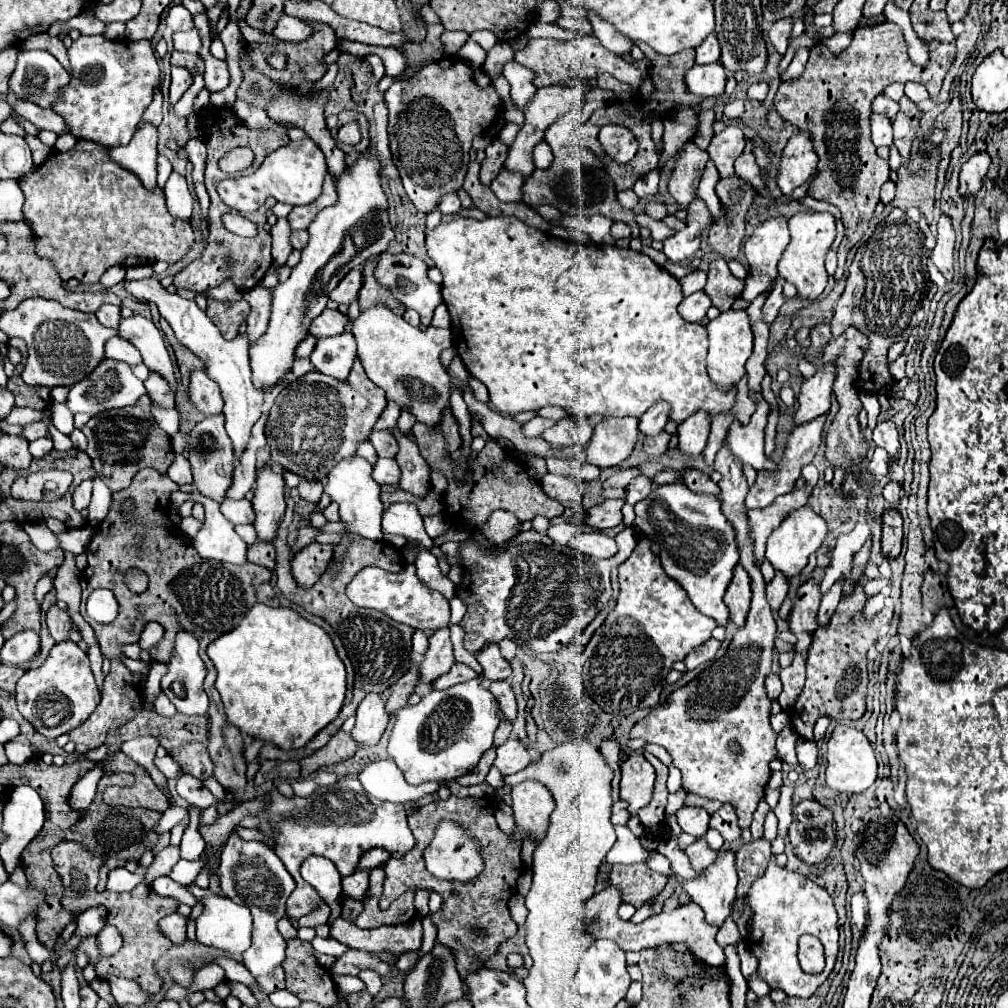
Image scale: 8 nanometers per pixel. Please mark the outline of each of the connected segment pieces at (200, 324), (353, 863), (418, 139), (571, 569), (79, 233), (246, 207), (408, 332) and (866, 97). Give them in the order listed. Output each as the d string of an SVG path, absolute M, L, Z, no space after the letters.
M143 278L143 280L133 280L125 282L127 292L131 292L135 298L145 298L149 302L155 302L161 316L169 322L173 328L177 340L187 346L197 358L205 362L207 374L219 384L221 396L225 400L225 430L233 442L233 454L239 460L241 454L245 452L249 438L251 438L251 428L261 416L261 404L263 404L263 390L259 390L253 384L251 378L251 366L249 366L249 344L245 334L237 336L235 340L225 340L219 332L219 328L209 320L205 310L201 310L195 300L185 300L179 294L169 294L159 280L155 278Z
M343 778L333 786L323 786L309 798L285 798L277 790L273 790L269 806L257 816L263 820L259 830L275 838L275 852L297 882L297 888L287 900L287 914L293 920L311 912L321 900L315 888L309 886L309 882L305 882L299 874L299 866L307 856L327 856L333 864L337 864L341 876L349 876L355 872L361 854L369 848L381 846L387 852L405 854L415 846L415 838L407 824L403 804L389 804L369 796L361 782L355 778Z
M445 58L439 70L421 70L403 86L385 92L389 108L389 142L409 200L421 212L431 212L439 198L463 186L469 150L475 136L489 130L501 110L501 96L491 78L459 58Z
M633 528L623 530L617 536L617 544L619 552L609 560L589 558L569 546L559 544L519 544L495 558L491 556L491 548L483 550L475 544L465 544L459 550L459 556L463 558L463 580L457 584L457 596L467 604L467 614L461 620L461 626L465 628L465 648L469 652L479 652L485 644L501 642L503 638L511 638L517 646L525 646L537 654L557 652L569 646L575 636L597 618L597 604L599 612L607 608L611 598L611 568L631 554L637 544L637 532Z
M77 140L75 148L69 152L53 152L39 168L35 166L19 182L25 194L23 214L37 236L37 252L57 264L63 280L77 278L79 282L89 284L99 282L103 272L111 266L145 266L155 260L177 262L193 244L191 224L177 220L167 212L163 190L157 188L157 194L145 194L139 178L121 170L121 166L115 166L107 148L101 148L91 140Z
M299 140L289 142L287 146L271 152L257 172L241 178L227 178L217 186L217 192L221 200L237 212L251 212L257 210L267 196L273 196L277 202L285 202L291 206L305 206L309 202L315 202L321 194L323 178L327 174L325 154L319 150L319 146L311 140Z
M373 304L351 320L351 334L357 340L357 356L367 376L385 390L387 400L401 404L403 410L409 408L423 424L435 426L445 406L449 406L451 378L441 366L439 354L443 348L453 346L451 330L433 326L421 330L397 316L387 304Z
M883 22L869 28L857 28L853 32L851 46L837 56L823 42L817 42L809 50L805 72L797 78L797 82L781 82L775 94L777 112L789 124L813 134L813 150L819 156L819 176L811 182L807 194L837 206L845 226L845 238L837 248L839 266L835 282L843 278L845 258L865 234L879 202L879 190L889 178L889 162L875 154L875 146L869 138L873 98L881 94L885 86L909 80L925 84L929 94L937 96L955 52L955 44L929 44L931 60L925 70L921 70L907 56L907 44L901 28L893 22Z

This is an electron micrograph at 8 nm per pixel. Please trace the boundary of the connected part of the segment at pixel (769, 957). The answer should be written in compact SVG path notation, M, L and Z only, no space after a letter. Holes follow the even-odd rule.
M773 858L767 866L767 872L753 882L747 894L747 904L753 912L751 930L747 936L749 950L759 960L757 974L771 986L783 990L787 996L809 998L833 970L837 950L839 950L839 930L837 930L837 912L831 896L825 888L817 886L799 872L793 872L785 866L779 866ZM803 934L813 934L821 940L827 952L827 966L821 974L805 974L797 960L797 942Z

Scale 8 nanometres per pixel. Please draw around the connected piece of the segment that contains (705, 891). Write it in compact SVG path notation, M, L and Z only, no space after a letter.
M719 852L719 858L713 866L707 868L703 878L683 880L678 875L666 876L678 881L683 890L697 902L703 912L705 920L721 928L725 918L731 914L731 904L735 900L737 888L737 870L735 870L735 854L733 852Z

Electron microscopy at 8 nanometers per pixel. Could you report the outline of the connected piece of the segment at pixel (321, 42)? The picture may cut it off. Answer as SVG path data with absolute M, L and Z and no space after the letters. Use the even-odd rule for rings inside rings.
M309 22L311 26L313 26L313 38L309 38L309 40L305 40L305 42L277 42L275 44L275 48L257 48L257 50L249 50L247 54L249 54L249 58L253 60L253 64L263 72L263 74L267 74L269 78L273 78L273 80L277 80L277 82L285 82L285 84L291 84L291 86L297 86L297 84L303 84L303 82L317 82L323 74L325 74L325 66L321 64L321 58L327 54L327 52L331 52L333 48L335 48L335 44L337 44L337 36L335 36L335 32L333 32L333 28L331 26L327 26L327 24L317 24L317 22ZM269 54L285 54L287 58L289 58L289 62L287 62L287 66L283 68L283 70L275 70L275 68L271 68L269 64L263 64L263 58L265 56L269 56Z

